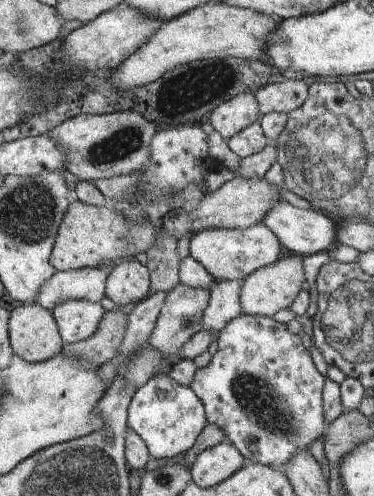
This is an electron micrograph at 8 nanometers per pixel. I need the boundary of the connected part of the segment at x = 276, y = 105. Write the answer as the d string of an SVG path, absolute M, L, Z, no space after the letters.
M301 79L271 83L255 93L261 116L273 111L290 113L308 99L309 86Z

